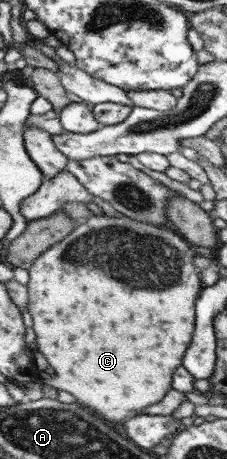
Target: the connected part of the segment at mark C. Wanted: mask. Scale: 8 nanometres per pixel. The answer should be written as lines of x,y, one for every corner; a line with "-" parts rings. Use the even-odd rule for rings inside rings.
105,214
91,216
77,226
63,241
56,243
49,251
45,251
34,262
31,269
31,281
29,280
26,284
30,295
29,313
33,317
38,350
46,359
49,359
51,367
55,369
55,377
45,376
43,382
57,390
65,389
73,393
79,399
79,403
87,405
89,409
95,409
99,415
109,419
107,423
113,423
113,421
125,423
127,419
137,415
139,409
157,403
171,389
171,375
175,367
181,363
183,351
191,341
194,330
194,303
203,287
199,270
192,263
194,257
192,246
172,229
138,222
125,215
109,217

